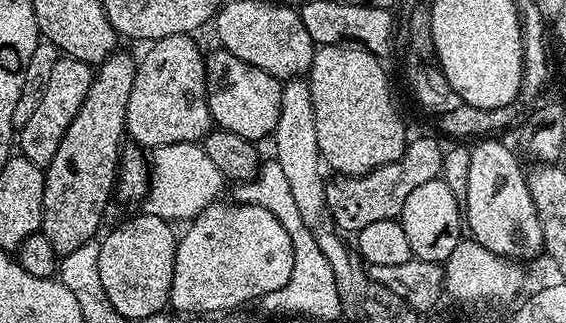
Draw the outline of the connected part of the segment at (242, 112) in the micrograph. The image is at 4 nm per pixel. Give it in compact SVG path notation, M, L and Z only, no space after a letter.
M216 52L205 58L207 96L214 126L254 143L261 143L264 137L272 138L279 122L282 82L267 75L267 71L259 71L259 67L251 67L251 63L243 63L243 59Z

